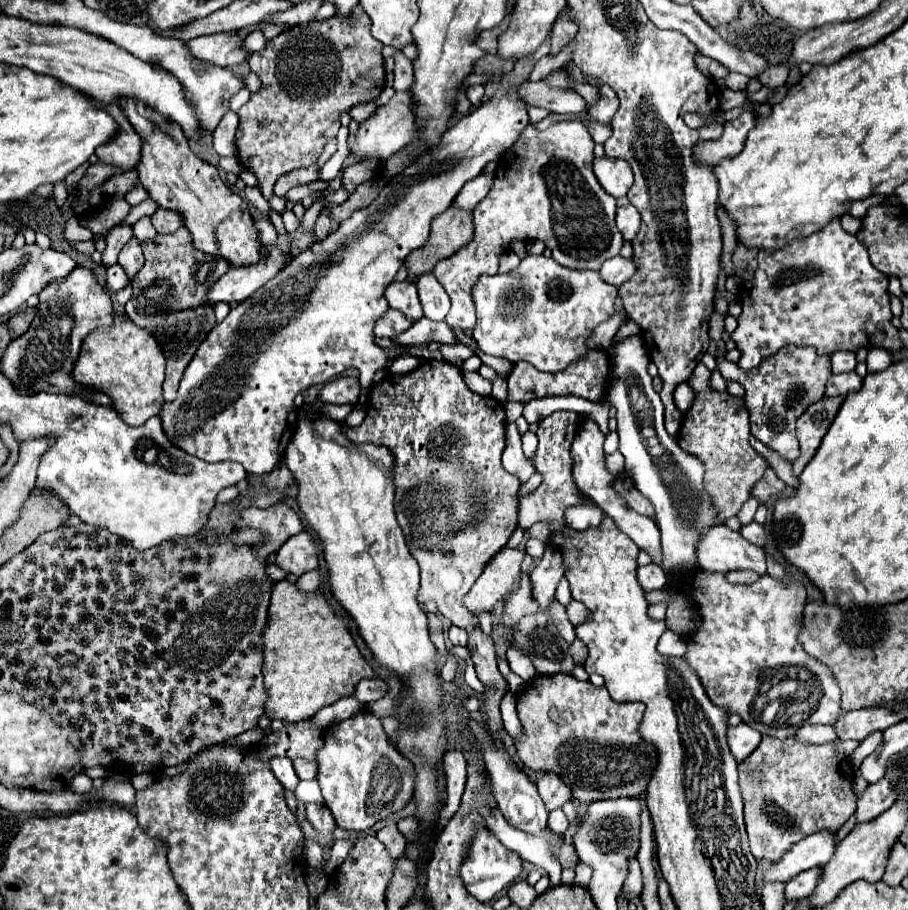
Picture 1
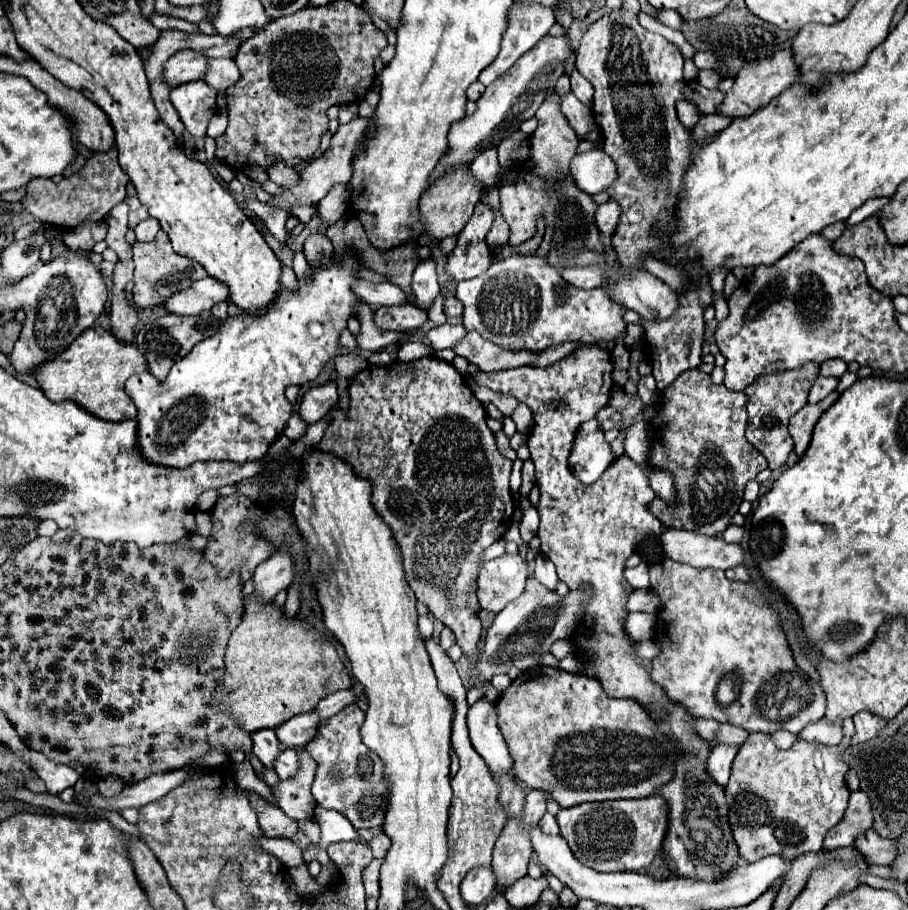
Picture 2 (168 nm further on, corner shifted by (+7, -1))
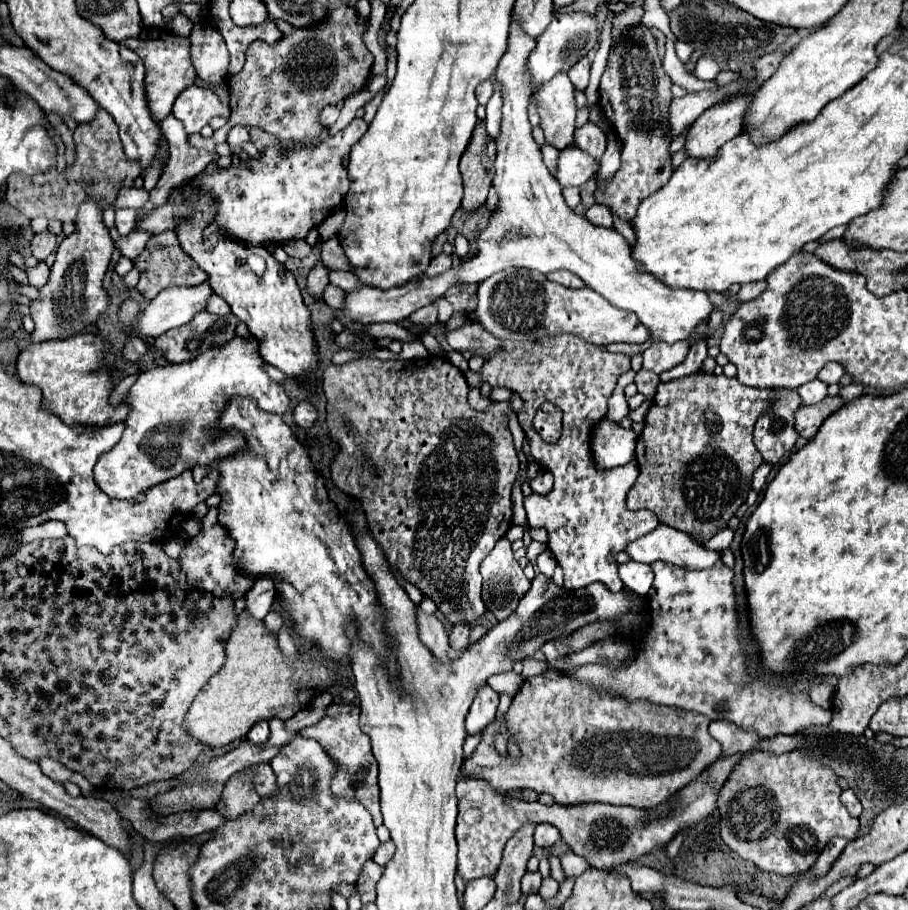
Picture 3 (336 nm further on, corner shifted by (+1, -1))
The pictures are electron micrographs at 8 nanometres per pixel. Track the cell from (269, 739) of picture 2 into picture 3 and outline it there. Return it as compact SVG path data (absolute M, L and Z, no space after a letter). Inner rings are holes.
M259 721L251 727L251 731L247 733L247 739L251 743L265 743L265 739L269 737L269 723L267 721Z

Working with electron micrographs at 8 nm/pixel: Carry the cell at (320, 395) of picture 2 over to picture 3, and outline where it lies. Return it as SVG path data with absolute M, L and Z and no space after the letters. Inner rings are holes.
M307 401L299 403L299 405L293 409L293 421L295 421L295 425L299 425L299 427L303 427L303 429L311 427L315 419L317 419L317 411L315 411L315 407L313 407L311 403L307 403Z

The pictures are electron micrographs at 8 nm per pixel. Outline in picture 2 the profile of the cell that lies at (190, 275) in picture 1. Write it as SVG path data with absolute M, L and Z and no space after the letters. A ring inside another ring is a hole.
M159 231L157 237L149 243L133 243L133 261L135 261L135 287L133 287L133 305L139 309L157 307L173 293L187 289L195 279L207 277L207 271L189 257L183 257L173 251L171 241L165 231Z

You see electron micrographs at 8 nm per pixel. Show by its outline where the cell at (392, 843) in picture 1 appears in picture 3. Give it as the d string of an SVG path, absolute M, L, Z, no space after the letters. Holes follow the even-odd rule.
M393 841L381 843L381 845L379 845L379 849L377 849L377 853L375 853L375 857L373 857L373 861L375 861L375 863L379 863L381 867L385 867L385 865L391 861L393 853L395 853L395 845L393 845Z

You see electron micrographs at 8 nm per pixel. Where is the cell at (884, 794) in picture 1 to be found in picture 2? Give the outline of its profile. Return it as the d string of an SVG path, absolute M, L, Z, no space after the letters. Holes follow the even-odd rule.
M853 791L849 799L849 807L845 811L845 817L837 827L833 827L823 847L829 851L835 851L839 847L849 847L855 843L855 839L863 833L867 833L873 827L873 807L865 791Z

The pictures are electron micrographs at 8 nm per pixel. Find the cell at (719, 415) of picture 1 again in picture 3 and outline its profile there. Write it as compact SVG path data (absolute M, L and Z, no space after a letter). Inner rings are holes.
M701 371L691 377L661 383L645 417L645 429L637 441L635 461L639 465L639 477L627 493L627 509L649 509L659 517L659 523L691 535L697 543L707 543L727 527L727 521L745 503L751 491L751 475L763 463L761 453L753 445L753 425L761 413L771 409L775 399L771 389L747 387L735 377L729 379Z

